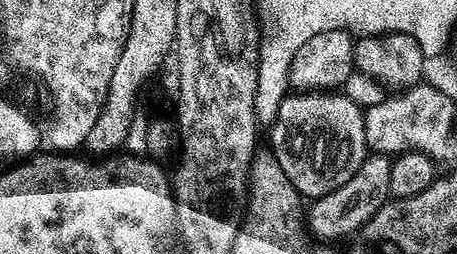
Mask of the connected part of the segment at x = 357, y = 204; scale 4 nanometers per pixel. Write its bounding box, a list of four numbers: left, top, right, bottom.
[307,155,390,237]

